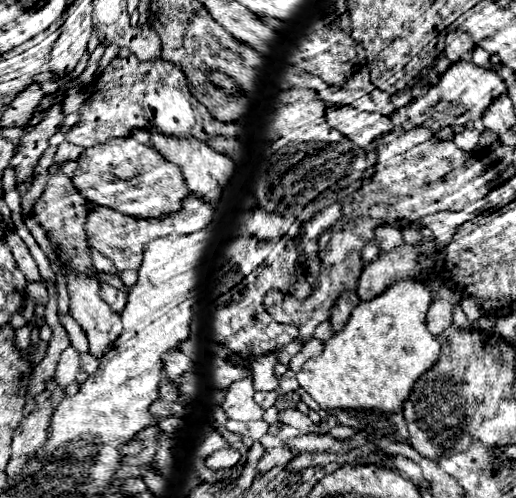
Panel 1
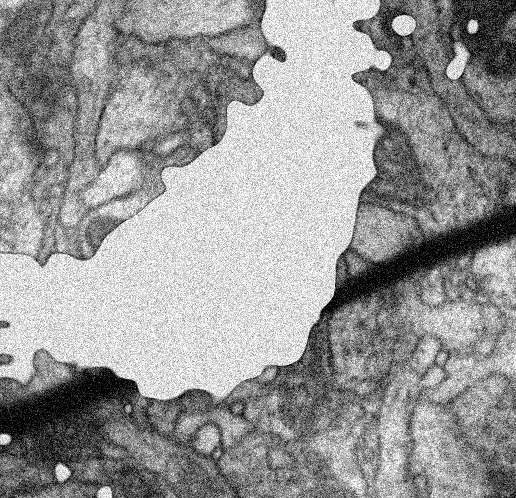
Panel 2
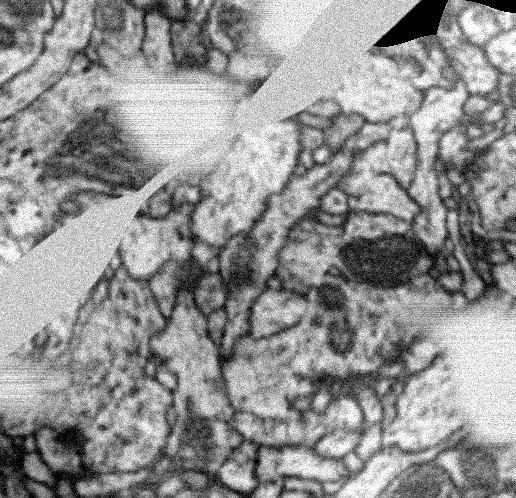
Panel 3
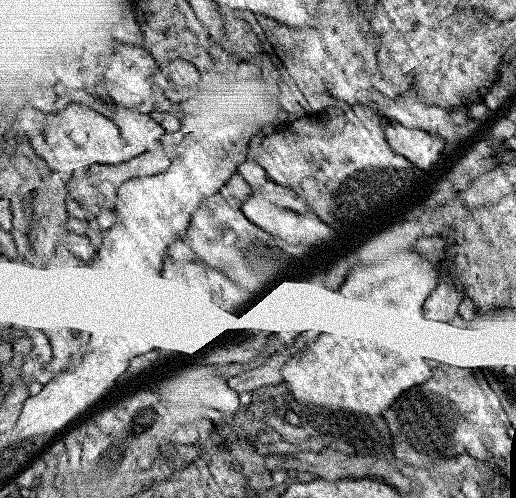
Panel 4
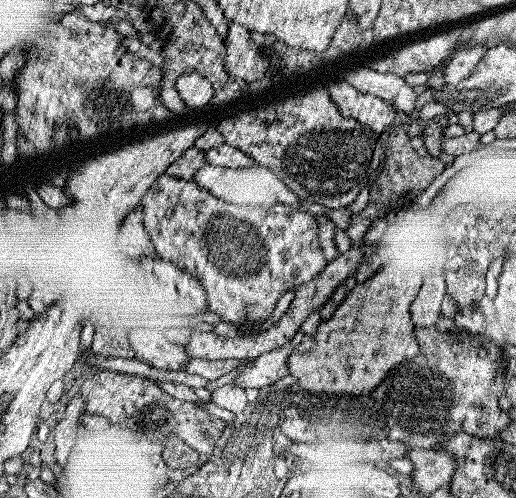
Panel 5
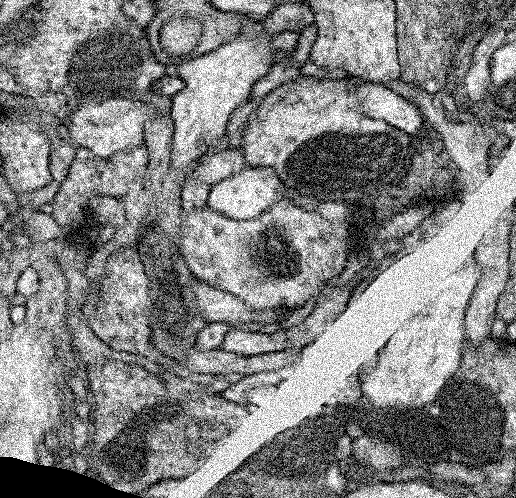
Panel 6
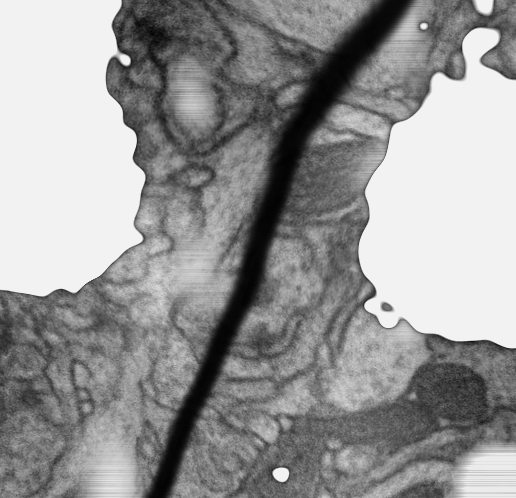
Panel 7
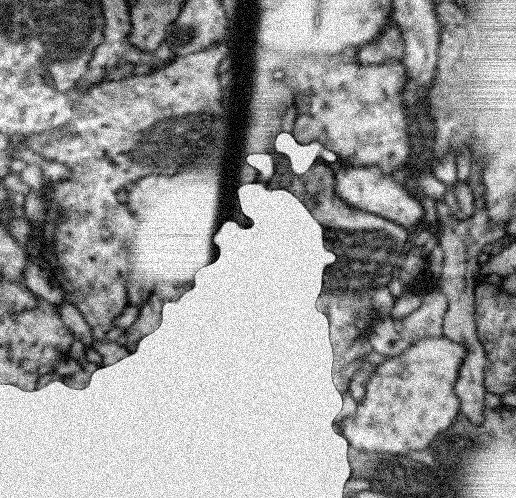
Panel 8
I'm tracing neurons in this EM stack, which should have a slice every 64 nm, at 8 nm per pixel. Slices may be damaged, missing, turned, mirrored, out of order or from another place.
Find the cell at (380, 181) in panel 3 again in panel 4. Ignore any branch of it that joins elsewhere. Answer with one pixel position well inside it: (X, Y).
(422, 150)

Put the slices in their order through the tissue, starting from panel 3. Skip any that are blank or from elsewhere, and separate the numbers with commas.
3, 2, 8, 6, 7, 5, 4, 1

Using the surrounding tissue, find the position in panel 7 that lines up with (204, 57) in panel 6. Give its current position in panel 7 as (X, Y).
(225, 141)

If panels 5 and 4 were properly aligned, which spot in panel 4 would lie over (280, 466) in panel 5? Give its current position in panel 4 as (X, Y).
(279, 472)

